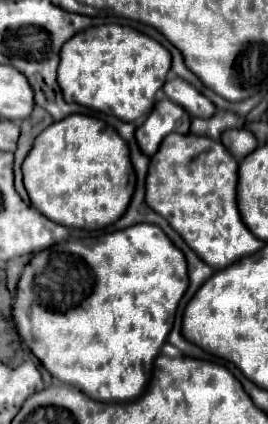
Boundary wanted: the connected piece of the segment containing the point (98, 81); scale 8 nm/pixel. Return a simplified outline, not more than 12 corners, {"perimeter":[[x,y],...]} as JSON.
{"perimeter":[[127,26],[65,42],[65,102],[135,122],[171,54]]}

